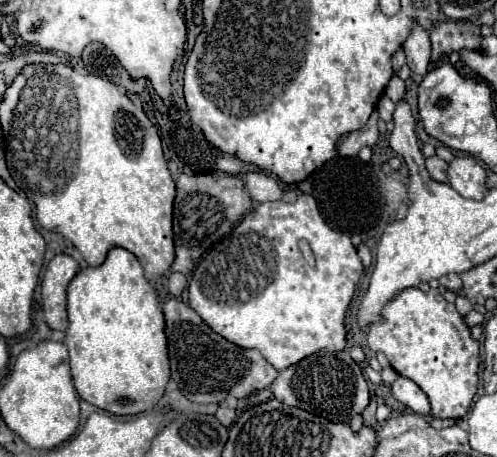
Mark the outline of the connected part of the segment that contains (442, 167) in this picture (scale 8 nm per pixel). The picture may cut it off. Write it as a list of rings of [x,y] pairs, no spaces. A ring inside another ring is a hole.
[[[437,155],[427,159],[427,171],[435,181],[441,181],[441,183],[447,181],[447,163],[443,159],[439,159]]]

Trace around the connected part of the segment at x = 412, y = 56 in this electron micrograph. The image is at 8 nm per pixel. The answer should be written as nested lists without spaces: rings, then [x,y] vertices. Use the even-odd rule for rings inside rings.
[[[415,25],[411,31],[409,39],[403,45],[403,51],[407,55],[407,65],[413,75],[425,75],[429,69],[429,57],[431,57],[431,43],[429,43],[429,33]]]

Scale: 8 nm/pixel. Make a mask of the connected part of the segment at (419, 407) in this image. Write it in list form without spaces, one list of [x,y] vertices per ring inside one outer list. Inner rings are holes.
[[[397,377],[391,385],[391,391],[393,391],[393,397],[397,401],[401,401],[403,405],[407,405],[409,409],[413,409],[415,413],[419,415],[429,415],[431,407],[429,407],[429,401],[427,401],[427,395],[419,389],[417,383],[413,383],[411,379],[407,377]]]

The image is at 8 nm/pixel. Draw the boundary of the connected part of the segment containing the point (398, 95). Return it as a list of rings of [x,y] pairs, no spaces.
[[[393,77],[385,89],[385,95],[393,101],[393,103],[399,103],[405,99],[405,83],[399,79],[399,77]]]

